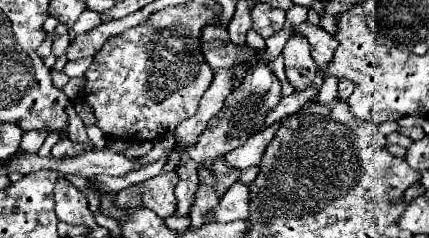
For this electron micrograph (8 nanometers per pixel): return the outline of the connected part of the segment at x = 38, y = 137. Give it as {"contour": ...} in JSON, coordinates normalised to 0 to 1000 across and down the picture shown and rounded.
{"contour":[[[61,555],[47,597],[51,639],[89,639],[98,597],[107,588],[107,555]]]}

